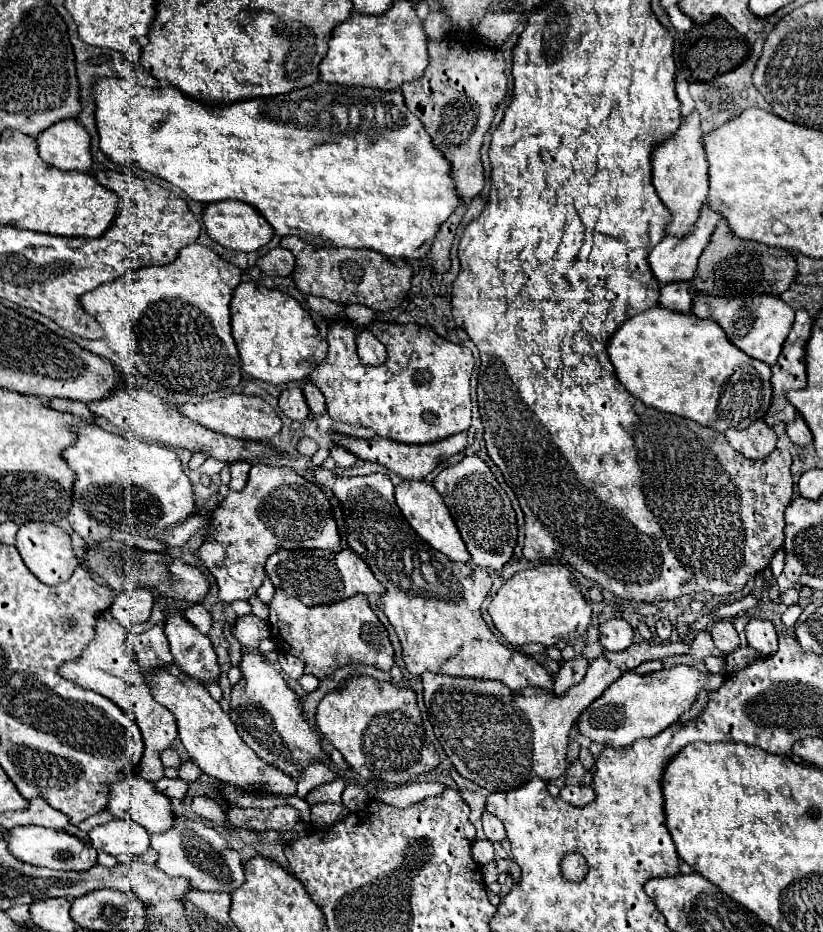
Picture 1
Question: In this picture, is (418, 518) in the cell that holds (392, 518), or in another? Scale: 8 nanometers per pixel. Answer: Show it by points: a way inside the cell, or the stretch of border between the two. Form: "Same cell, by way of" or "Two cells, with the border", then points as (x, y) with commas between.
Two cells, with the border (396, 487), (394, 495), (401, 514), (407, 519), (413, 530), (431, 548), (440, 552)

